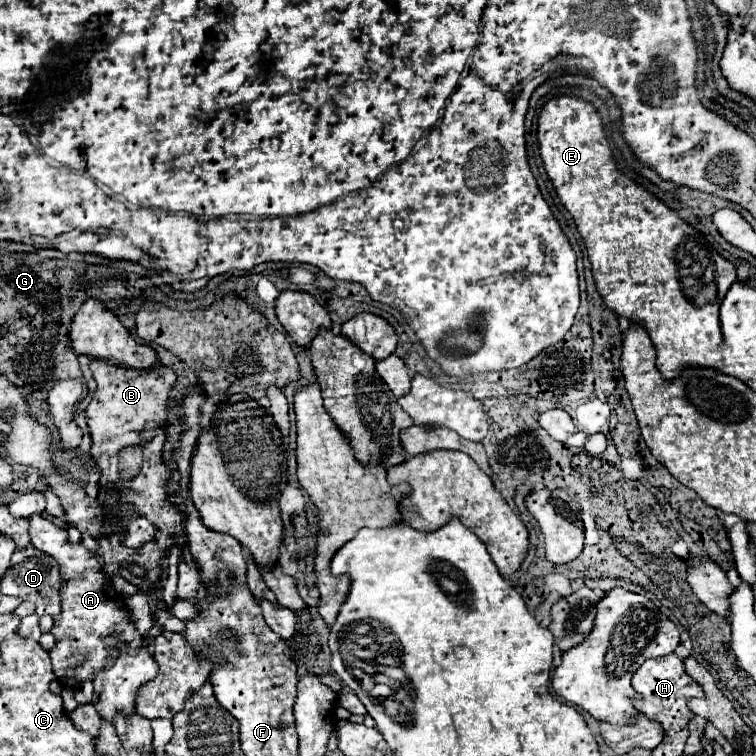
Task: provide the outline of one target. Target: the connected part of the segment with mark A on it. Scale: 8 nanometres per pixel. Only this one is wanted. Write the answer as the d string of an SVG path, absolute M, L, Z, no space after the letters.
M36 515L30 519L30 537L32 537L32 545L38 551L46 551L60 565L62 609L58 615L52 617L54 619L52 635L56 639L56 645L50 651L50 657L52 657L54 673L58 675L62 687L76 689L76 685L90 681L94 679L96 673L104 671L108 667L106 659L120 657L120 651L104 643L106 637L114 635L120 643L126 645L126 651L130 655L136 655L140 651L144 637L132 625L130 611L126 607L124 597L114 591L110 577L106 577L100 571L100 561L82 543L72 545L68 541L68 531L64 527L58 527L46 517Z

